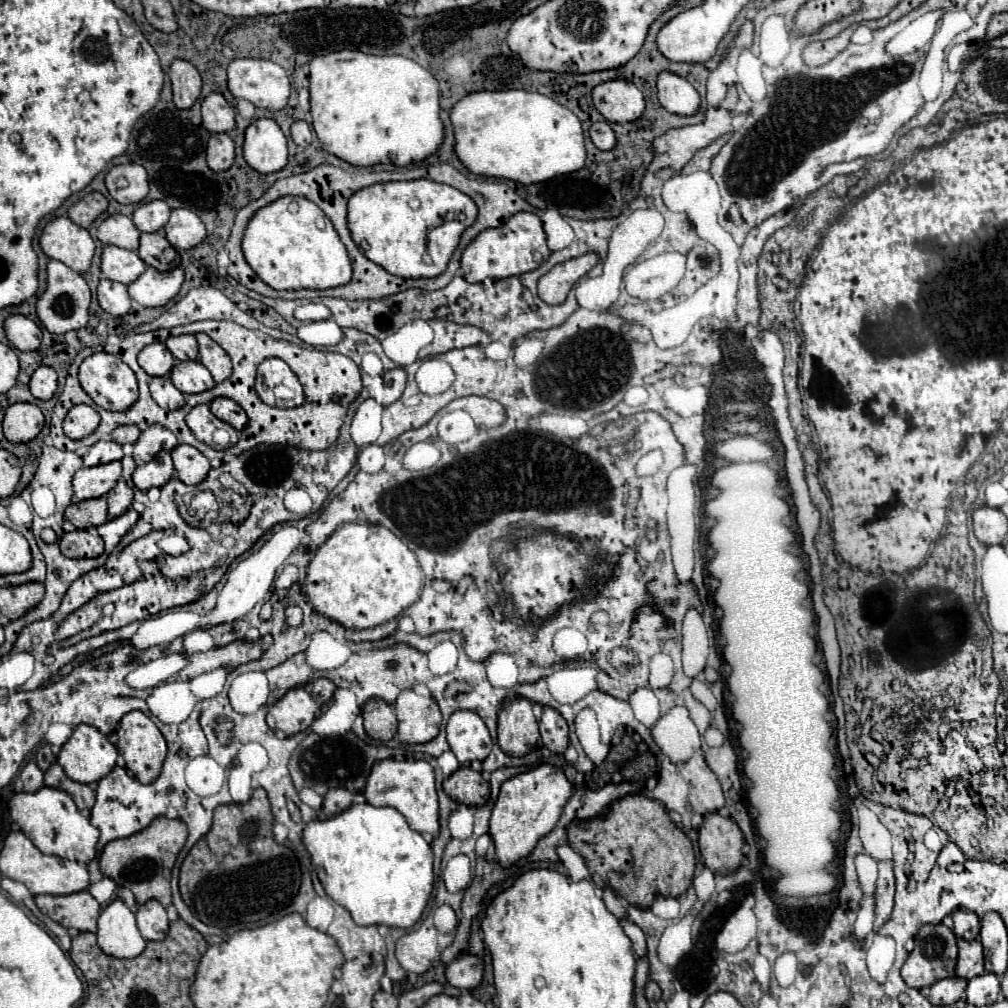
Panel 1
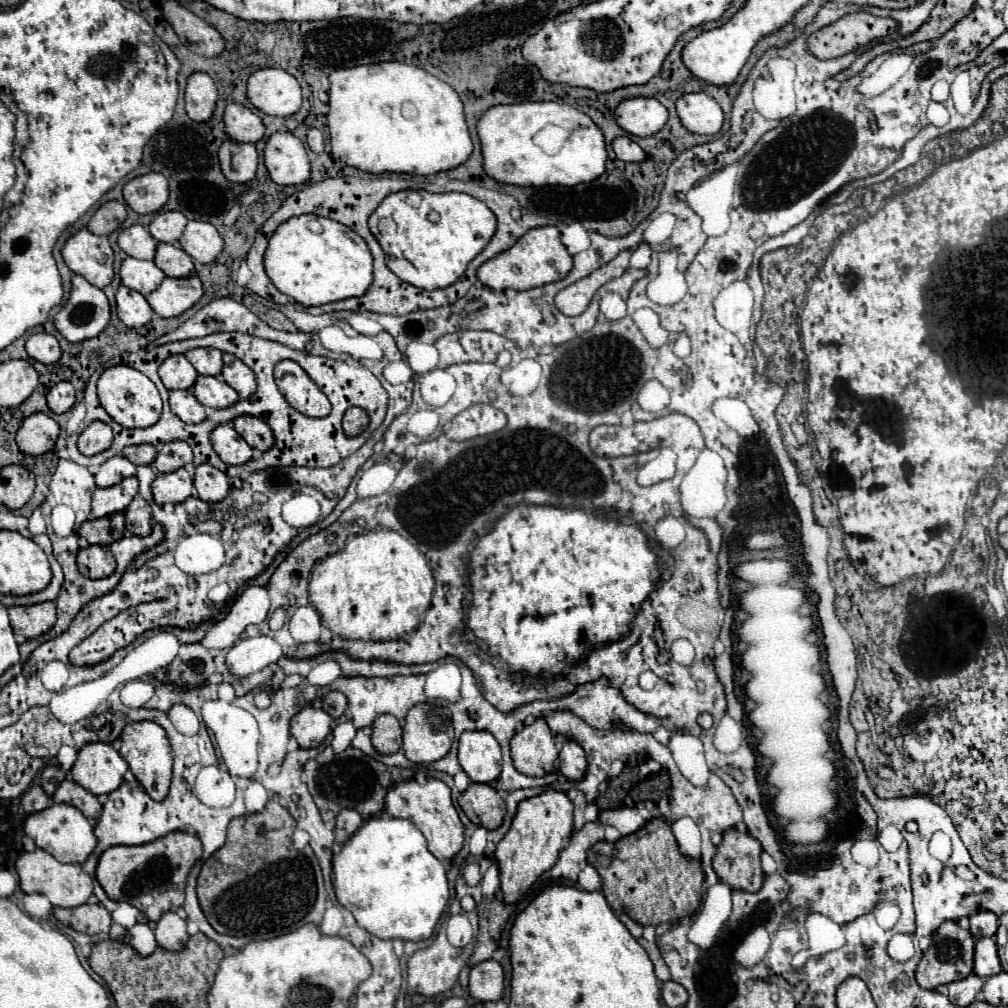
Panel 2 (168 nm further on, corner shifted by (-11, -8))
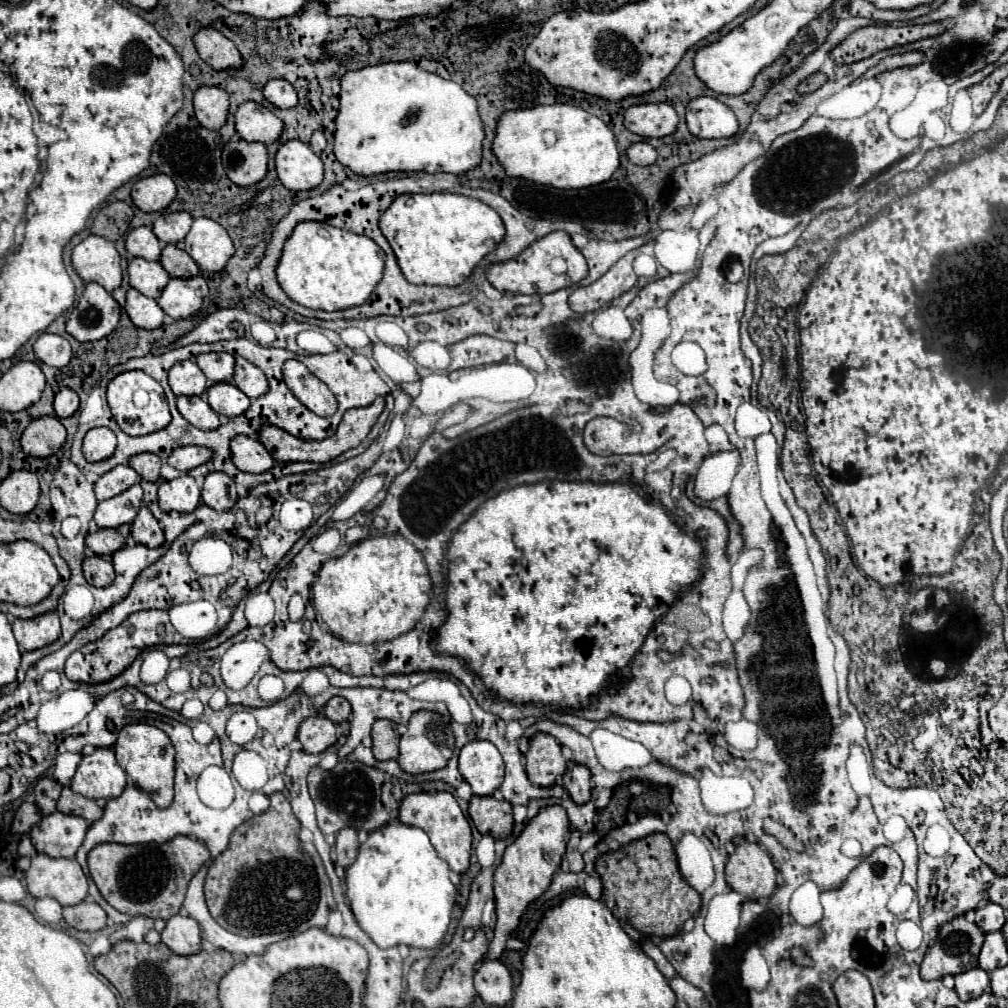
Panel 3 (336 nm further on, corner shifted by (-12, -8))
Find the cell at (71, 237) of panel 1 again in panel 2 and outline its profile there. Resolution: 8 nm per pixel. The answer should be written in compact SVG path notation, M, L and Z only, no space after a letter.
M87 229L77 231L61 249L65 265L83 275L91 285L103 289L113 279L113 249L107 237L93 235Z

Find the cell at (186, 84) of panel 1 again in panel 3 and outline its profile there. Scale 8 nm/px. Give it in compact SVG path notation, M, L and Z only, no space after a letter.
M200 87L194 95L196 119L206 129L220 129L228 119L228 93L220 87Z

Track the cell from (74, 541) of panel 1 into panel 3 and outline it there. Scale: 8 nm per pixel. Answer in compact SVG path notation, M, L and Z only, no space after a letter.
M94 555L84 559L84 577L94 587L108 587L114 581L114 567L110 557Z

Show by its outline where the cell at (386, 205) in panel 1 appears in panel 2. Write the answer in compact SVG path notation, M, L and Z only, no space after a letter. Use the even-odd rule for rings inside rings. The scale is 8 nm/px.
M397 191L385 197L369 217L369 229L385 251L387 267L405 283L429 291L453 285L467 263L485 249L495 227L495 213L467 193ZM381 221L393 221L395 229L379 229Z

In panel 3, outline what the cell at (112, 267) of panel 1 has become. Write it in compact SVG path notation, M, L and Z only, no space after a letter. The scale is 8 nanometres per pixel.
M132 259L128 265L128 277L130 285L150 299L156 299L170 281L170 275L162 269L158 261L146 259Z

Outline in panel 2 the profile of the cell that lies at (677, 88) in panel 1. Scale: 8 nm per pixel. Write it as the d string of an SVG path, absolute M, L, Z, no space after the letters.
M687 93L679 97L675 103L677 115L681 123L699 135L713 135L723 125L723 111L721 107L705 93Z

